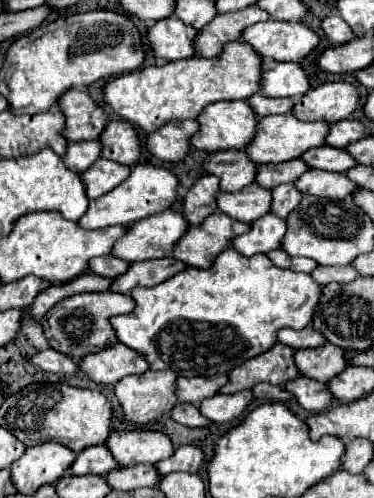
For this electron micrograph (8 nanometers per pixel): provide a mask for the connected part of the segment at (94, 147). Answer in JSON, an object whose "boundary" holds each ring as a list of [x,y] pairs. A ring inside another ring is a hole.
{"boundary":[[[90,140],[90,142],[70,142],[66,154],[62,156],[64,166],[70,166],[74,172],[84,172],[86,168],[92,166],[94,160],[100,158],[100,142]]]}

